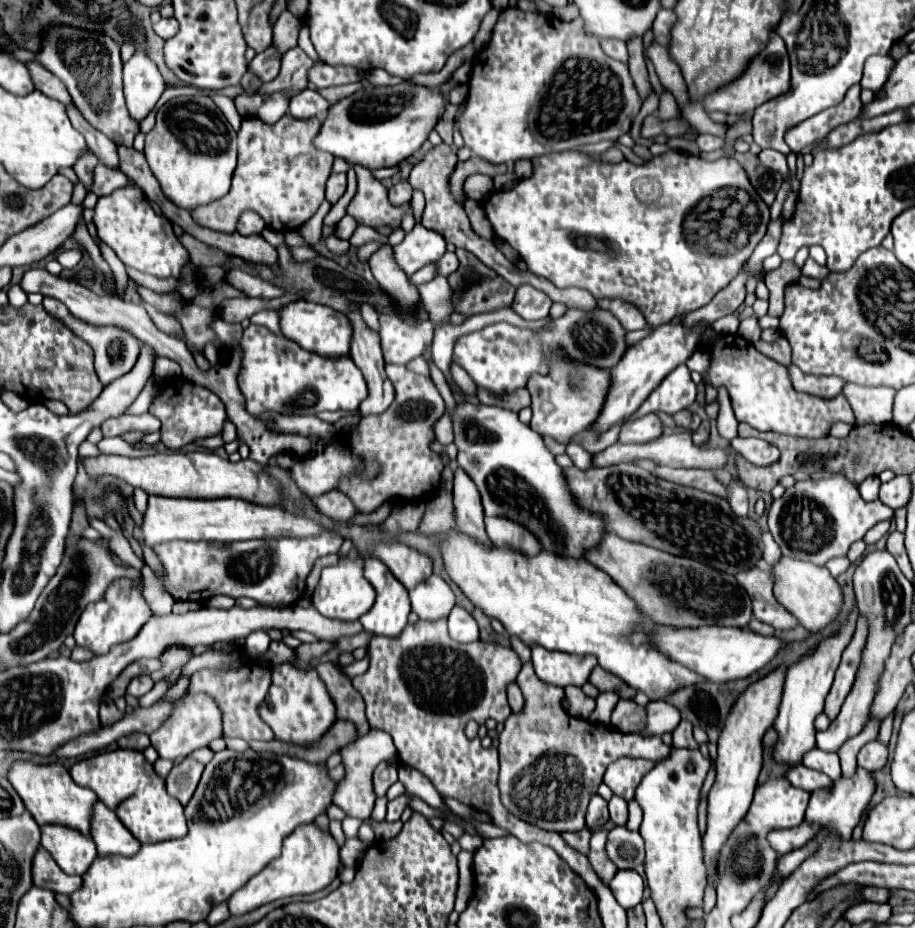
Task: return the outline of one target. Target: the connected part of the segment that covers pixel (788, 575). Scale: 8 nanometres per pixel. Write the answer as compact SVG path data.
M782 556L772 568L772 576L774 576L776 600L786 610L790 610L792 616L796 616L800 626L808 628L810 632L820 632L840 612L842 590L840 590L838 582L832 578L832 574L828 572L828 568L820 568L820 566L810 564L810 562Z

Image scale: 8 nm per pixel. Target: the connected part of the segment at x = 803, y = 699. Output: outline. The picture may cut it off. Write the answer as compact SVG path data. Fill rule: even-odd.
M854 608L848 618L840 624L840 630L824 640L818 642L818 646L808 652L806 656L802 656L798 662L794 662L786 674L786 684L784 684L784 694L782 694L782 702L780 702L780 712L778 718L774 722L774 728L780 734L780 740L776 744L774 750L774 760L782 766L796 766L802 762L802 756L816 748L816 730L814 730L814 718L824 710L824 698L832 688L832 680L834 680L834 672L840 664L840 656L846 648L846 644L850 644L854 628L856 628L856 620L858 620L858 608Z

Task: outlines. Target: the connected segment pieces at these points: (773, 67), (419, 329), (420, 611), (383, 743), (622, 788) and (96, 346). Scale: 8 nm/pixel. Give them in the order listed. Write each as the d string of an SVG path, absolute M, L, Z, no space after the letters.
M772 32L766 50L760 52L750 62L746 72L738 80L734 80L732 84L708 94L702 100L702 104L704 104L704 108L708 112L720 110L720 112L726 112L726 114L746 114L746 112L754 112L760 104L764 104L764 102L788 92L788 90L790 90L790 60L788 60L786 44L776 32Z
M378 314L380 316L380 340L382 354L388 358L388 364L406 364L416 356L422 356L424 348L432 344L434 324L422 322L418 326L410 326L396 316Z
M432 574L428 580L410 590L410 602L420 620L434 622L440 618L448 618L450 610L454 608L454 592L440 576Z
M370 730L366 736L360 736L356 742L344 746L340 750L340 754L342 754L342 764L344 764L346 776L338 782L338 788L334 792L334 804L340 806L348 816L368 820L370 812L374 808L374 800L376 800L374 786L372 786L372 772L380 762L396 758L396 748L390 740L390 734L380 732L380 730Z
M622 758L610 764L610 768L604 774L604 782L610 786L610 790L618 796L622 796L626 802L634 798L634 790L640 784L640 780L654 768L656 764L652 760L638 760L638 758Z
M50 296L44 298L42 306L46 308L46 312L50 312L54 318L58 318L62 324L66 324L76 336L80 336L82 340L86 340L92 346L94 362L96 362L96 374L98 374L102 384L110 384L116 378L120 378L122 374L130 372L130 368L134 368L134 364L138 360L138 352L140 352L140 342L138 342L136 336L130 336L130 332L122 332L120 328L112 328L110 324L96 326L96 324L90 324L90 322L84 322L84 320L72 316L60 300L54 300Z

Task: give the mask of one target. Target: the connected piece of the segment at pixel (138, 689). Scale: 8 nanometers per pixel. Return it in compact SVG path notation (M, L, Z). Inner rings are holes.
M136 676L136 678L128 684L128 694L140 698L140 696L144 696L146 692L150 692L152 686L154 686L154 682L152 682L150 676Z

